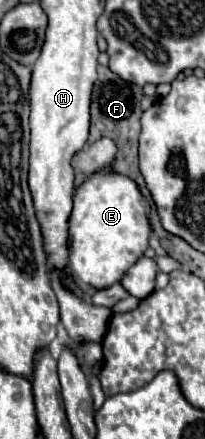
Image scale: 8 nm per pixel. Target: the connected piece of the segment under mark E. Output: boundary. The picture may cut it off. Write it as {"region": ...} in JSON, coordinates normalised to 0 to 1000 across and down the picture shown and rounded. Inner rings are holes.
{"region":[[[463,392],[366,433],[356,446],[356,483],[337,497],[337,610],[376,638],[483,661],[522,656],[580,642],[600,624],[698,583],[727,560],[727,533],[727,460],[659,410],[580,392]]]}

